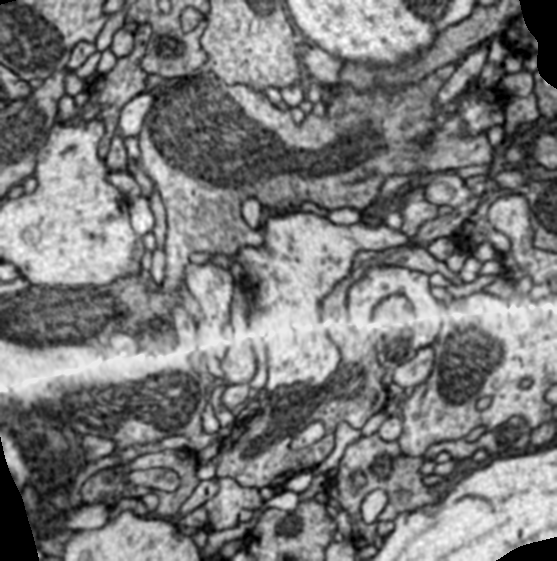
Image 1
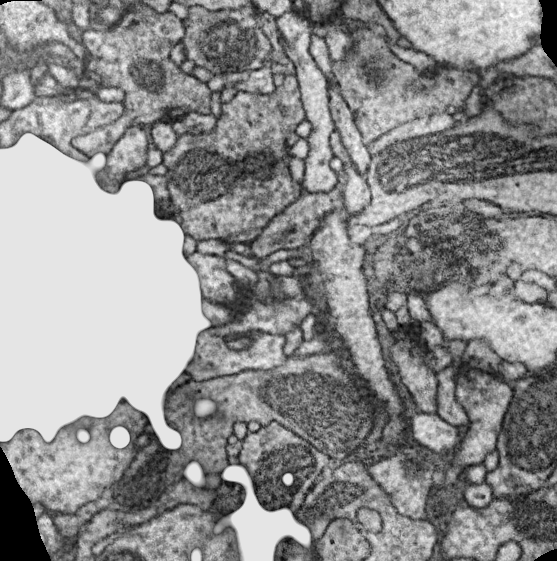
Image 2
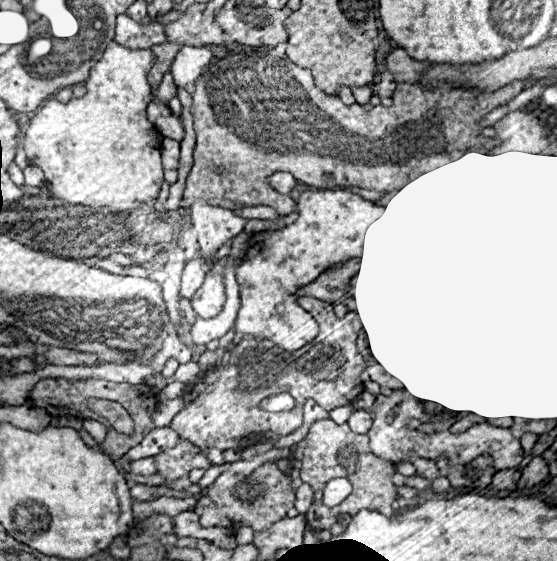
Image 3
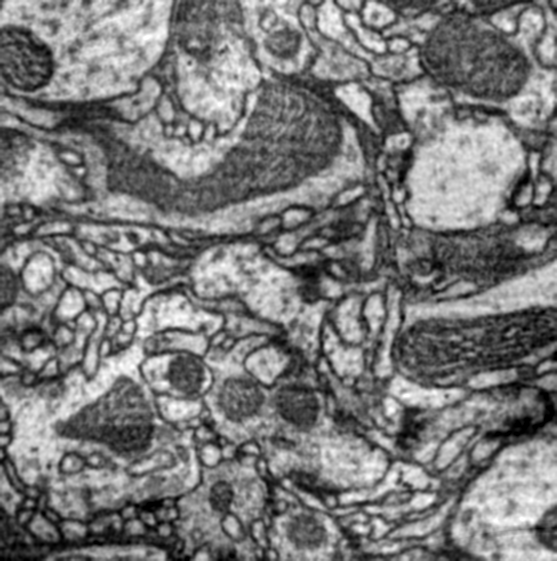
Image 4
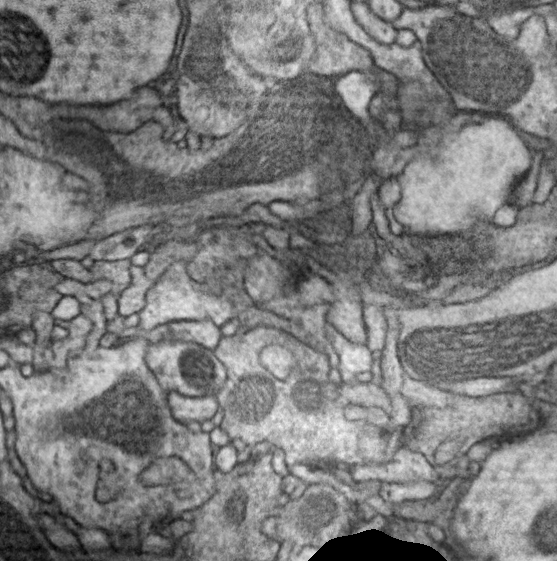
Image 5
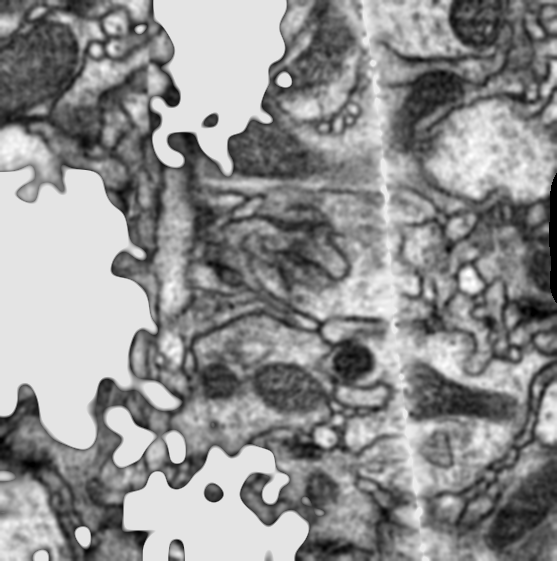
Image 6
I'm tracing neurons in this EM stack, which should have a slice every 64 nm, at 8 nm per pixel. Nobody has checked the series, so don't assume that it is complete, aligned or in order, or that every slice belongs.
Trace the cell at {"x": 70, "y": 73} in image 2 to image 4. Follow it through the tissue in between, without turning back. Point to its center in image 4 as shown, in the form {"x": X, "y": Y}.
{"x": 133, "y": 528}

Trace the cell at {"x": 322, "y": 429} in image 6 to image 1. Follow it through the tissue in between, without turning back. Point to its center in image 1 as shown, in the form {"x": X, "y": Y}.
{"x": 391, "y": 430}

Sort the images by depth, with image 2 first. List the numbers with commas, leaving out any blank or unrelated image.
2, 6, 5, 4, 3, 1

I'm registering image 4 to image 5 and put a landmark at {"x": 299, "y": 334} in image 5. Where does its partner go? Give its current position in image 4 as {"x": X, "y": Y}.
{"x": 290, "y": 338}

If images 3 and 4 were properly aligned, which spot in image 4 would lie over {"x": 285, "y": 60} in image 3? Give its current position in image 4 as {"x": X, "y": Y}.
{"x": 263, "y": 84}

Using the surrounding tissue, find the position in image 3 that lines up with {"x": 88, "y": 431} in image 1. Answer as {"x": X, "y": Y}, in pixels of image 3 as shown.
{"x": 51, "y": 340}

